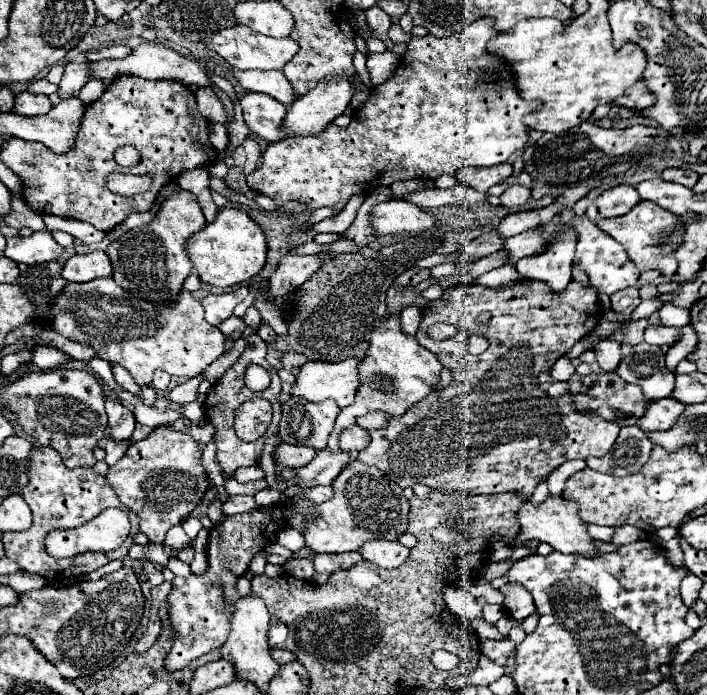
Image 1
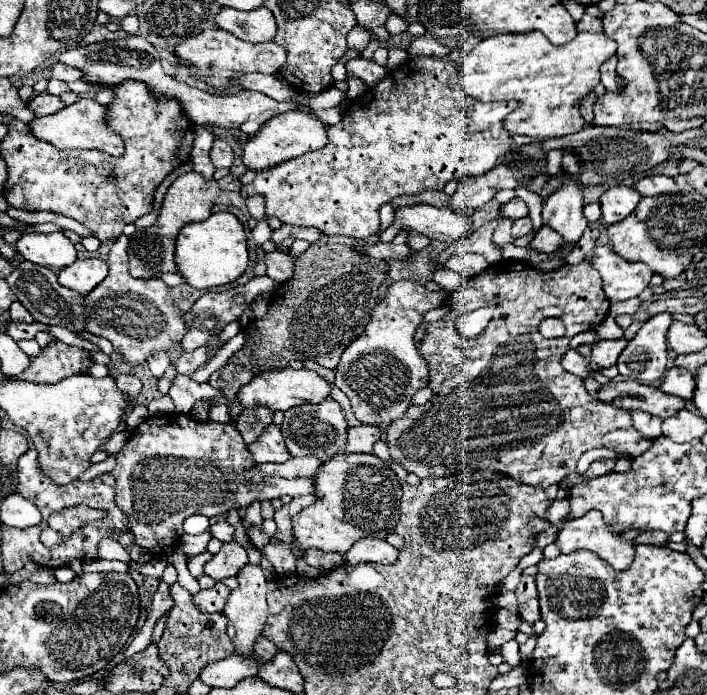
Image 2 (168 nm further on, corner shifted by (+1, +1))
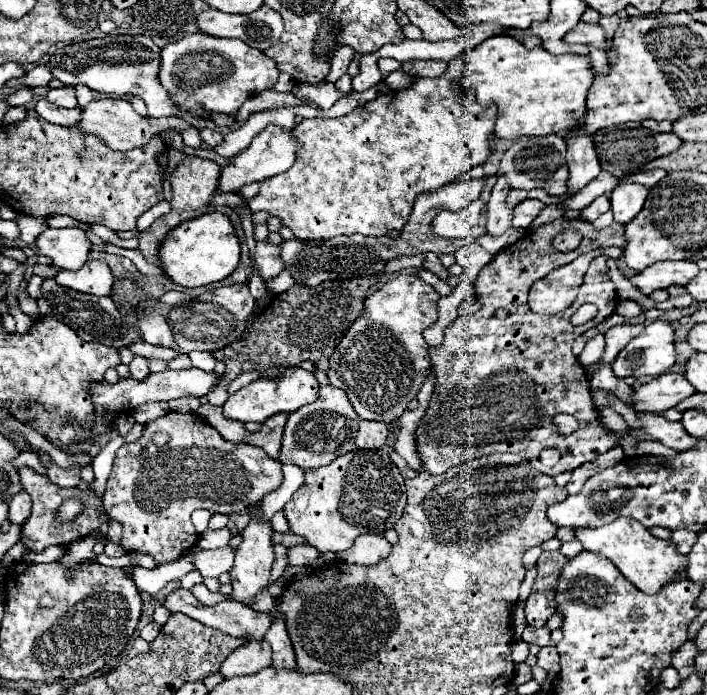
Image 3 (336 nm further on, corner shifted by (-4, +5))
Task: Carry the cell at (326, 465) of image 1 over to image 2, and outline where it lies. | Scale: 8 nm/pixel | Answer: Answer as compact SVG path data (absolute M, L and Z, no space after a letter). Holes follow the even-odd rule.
M157 415L143 421L135 435L125 443L125 447L117 455L115 469L111 475L115 477L115 505L127 515L129 531L133 533L133 543L151 551L153 555L163 555L165 549L177 545L183 537L183 521L195 513L205 517L225 515L229 509L249 507L253 501L271 501L283 495L297 497L313 493L311 479L281 479L267 477L261 483L251 483L243 475L245 471L257 467L255 459L247 451L239 431L233 425L223 425L215 421L195 421L189 415Z

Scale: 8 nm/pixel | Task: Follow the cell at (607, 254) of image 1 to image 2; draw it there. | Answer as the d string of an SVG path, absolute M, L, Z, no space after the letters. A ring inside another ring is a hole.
M595 247L597 257L591 261L603 277L603 289L609 301L627 301L649 287L653 271L643 263L629 263L609 247Z

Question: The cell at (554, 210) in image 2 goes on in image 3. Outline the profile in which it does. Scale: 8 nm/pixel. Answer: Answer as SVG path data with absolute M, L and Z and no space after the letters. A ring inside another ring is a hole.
M568 133L566 137L568 143L568 153L566 153L566 163L570 169L568 177L568 195L576 195L580 189L584 189L594 177L598 177L600 163L596 159L596 151L592 147L592 137L586 133Z

